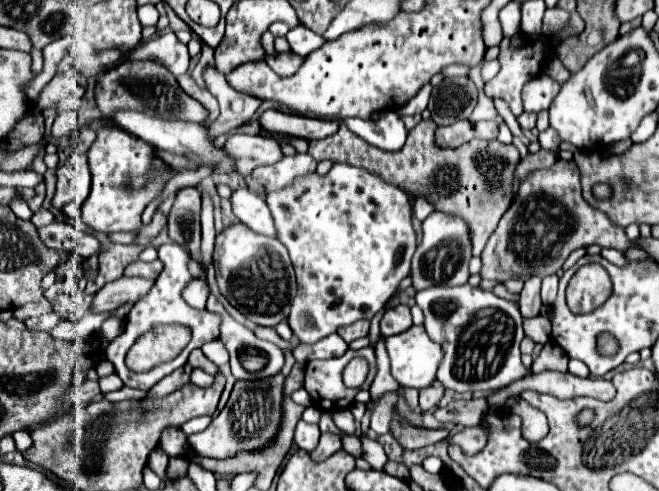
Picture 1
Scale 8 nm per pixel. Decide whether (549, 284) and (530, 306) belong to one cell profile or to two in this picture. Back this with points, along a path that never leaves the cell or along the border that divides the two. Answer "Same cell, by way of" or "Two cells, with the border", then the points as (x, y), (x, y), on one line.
Two cells, with the border (542, 277), (540, 295), (545, 307)

